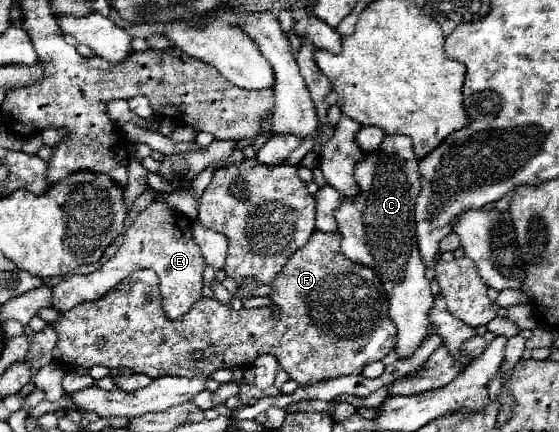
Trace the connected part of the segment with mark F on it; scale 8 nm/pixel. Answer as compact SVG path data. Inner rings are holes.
M315 230L307 244L287 260L281 274L273 280L271 290L271 304L265 308L241 308L235 312L231 306L223 306L219 300L205 296L183 318L171 320L167 318L161 304L157 274L153 270L139 270L125 278L107 296L93 302L83 302L73 310L63 312L63 318L53 324L59 334L59 340L53 348L53 358L69 370L91 368L99 364L107 368L123 366L151 378L193 378L199 374L211 376L217 368L247 368L259 354L271 354L279 360L281 368L291 376L291 380L295 380L299 386L311 386L339 376L361 374L367 364L383 360L397 344L397 328L387 314L389 302L377 274L371 268L351 262L343 256L339 232ZM273 310L279 312L279 318L273 318ZM99 340L103 340L105 346L97 346ZM195 350L203 350L203 360L191 358Z

